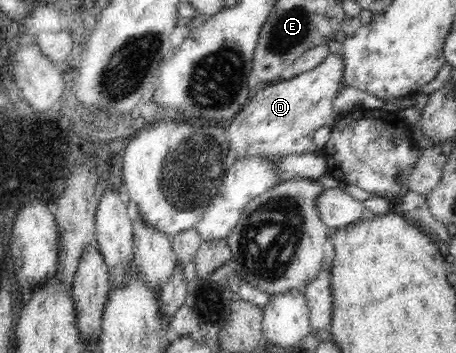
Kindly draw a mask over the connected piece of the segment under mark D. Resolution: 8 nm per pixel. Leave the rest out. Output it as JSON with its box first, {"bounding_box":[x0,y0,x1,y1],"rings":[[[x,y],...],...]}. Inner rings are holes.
{"bounding_box":[226,53,343,159],"rings":[[[331,53],[315,69],[262,86],[248,104],[226,123],[229,149],[235,159],[258,155],[282,159],[287,155],[322,154],[322,150],[316,151],[313,135],[322,125],[332,127],[338,121],[333,101],[343,75],[342,56]]]}

